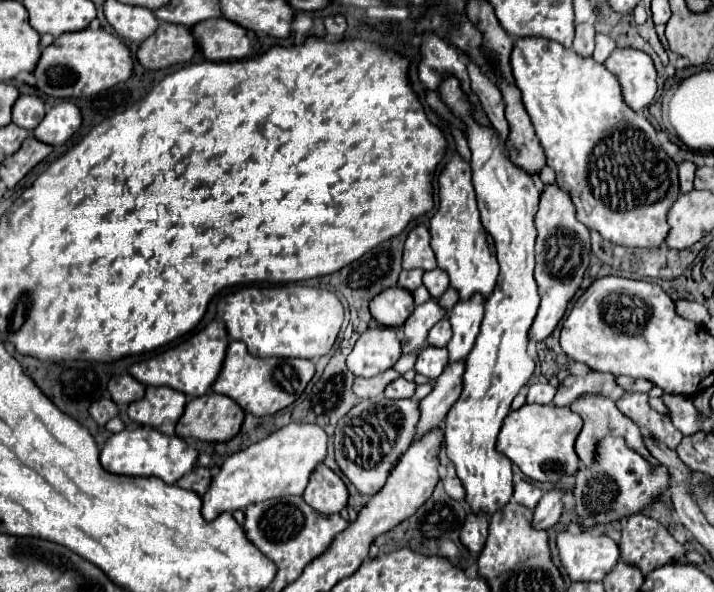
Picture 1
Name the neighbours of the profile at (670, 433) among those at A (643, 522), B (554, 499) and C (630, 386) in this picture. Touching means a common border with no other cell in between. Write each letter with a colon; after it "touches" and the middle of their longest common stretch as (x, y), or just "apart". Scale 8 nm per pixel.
A: apart
B: apart
C: touches (635, 392)

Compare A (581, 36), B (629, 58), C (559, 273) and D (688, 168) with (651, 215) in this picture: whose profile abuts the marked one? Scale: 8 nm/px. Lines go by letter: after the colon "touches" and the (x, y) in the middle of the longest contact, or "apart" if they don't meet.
A: touches (579, 54)
B: touches (620, 90)
C: touches (574, 206)
D: touches (678, 178)

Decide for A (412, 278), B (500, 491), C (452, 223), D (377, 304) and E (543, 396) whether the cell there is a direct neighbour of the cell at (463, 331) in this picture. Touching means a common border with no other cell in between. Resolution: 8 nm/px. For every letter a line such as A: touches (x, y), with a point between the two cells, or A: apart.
A: apart
B: touches (479, 330)
C: touches (473, 296)
D: apart
E: apart

